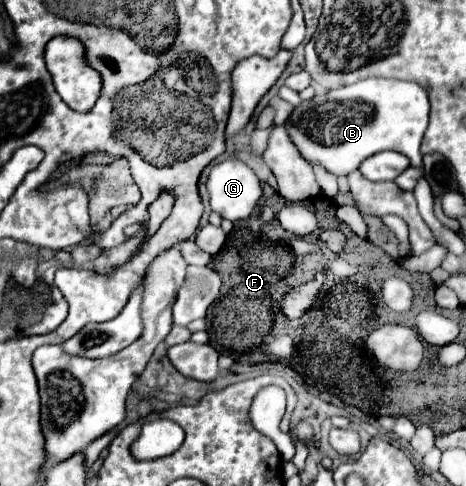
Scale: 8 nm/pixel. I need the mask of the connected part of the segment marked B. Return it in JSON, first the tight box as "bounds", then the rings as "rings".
{"bounds":[286,78,430,176],"rings":[[[366,78],[352,86],[344,86],[328,94],[314,96],[308,102],[302,102],[286,122],[286,130],[290,132],[290,138],[294,140],[294,144],[298,146],[300,154],[306,160],[318,162],[336,176],[342,176],[358,170],[362,160],[384,150],[406,154],[412,166],[420,166],[422,164],[420,142],[428,128],[428,114],[430,114],[430,100],[420,84],[396,78]]]}

